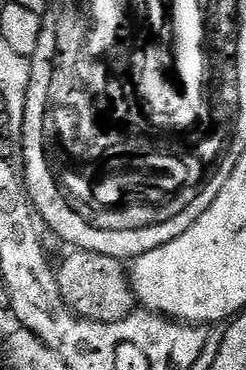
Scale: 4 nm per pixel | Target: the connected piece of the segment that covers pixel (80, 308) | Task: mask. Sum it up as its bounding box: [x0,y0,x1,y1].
[55,249,135,322]

